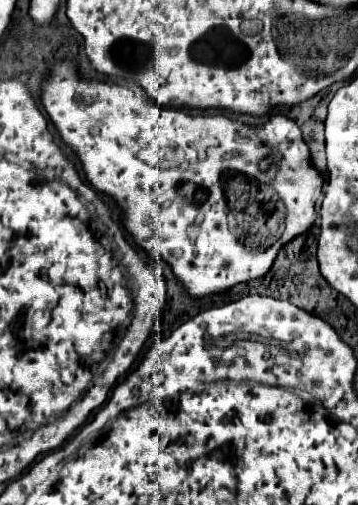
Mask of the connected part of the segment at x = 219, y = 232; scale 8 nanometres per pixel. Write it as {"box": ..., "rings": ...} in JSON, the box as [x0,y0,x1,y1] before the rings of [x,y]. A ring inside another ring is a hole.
{"box":[41,62,322,298],"rings":[[[62,62],[60,66],[53,68],[49,78],[42,84],[41,102],[61,140],[68,142],[68,144],[74,148],[74,152],[78,154],[78,158],[80,158],[80,162],[82,162],[82,168],[84,168],[84,172],[86,172],[86,178],[90,180],[92,187],[97,192],[109,196],[115,206],[124,210],[124,226],[126,226],[126,230],[132,234],[134,242],[144,250],[143,252],[146,253],[149,260],[154,260],[158,263],[161,263],[161,260],[162,262],[168,262],[168,264],[172,266],[174,276],[180,280],[180,284],[186,288],[186,292],[188,292],[190,296],[194,296],[194,298],[208,296],[208,294],[214,294],[214,292],[224,292],[224,290],[232,288],[234,284],[248,282],[248,280],[252,280],[252,278],[264,276],[264,274],[270,270],[270,266],[272,266],[272,262],[274,262],[274,258],[276,258],[276,254],[278,254],[278,248],[280,248],[282,244],[286,244],[288,240],[292,240],[294,236],[304,234],[304,232],[314,224],[314,202],[316,202],[318,194],[322,192],[322,176],[320,176],[320,172],[314,168],[314,164],[312,164],[312,160],[310,160],[310,152],[308,152],[308,146],[306,146],[306,142],[304,142],[304,138],[302,138],[300,128],[298,128],[294,122],[290,122],[288,117],[280,112],[274,111],[264,126],[248,125],[248,132],[245,130],[242,131],[241,134],[241,132],[236,132],[236,128],[237,130],[241,130],[242,123],[239,120],[223,120],[215,125],[215,116],[203,113],[189,114],[180,108],[167,109],[167,107],[160,106],[160,104],[156,104],[156,102],[148,98],[142,88],[136,84],[134,84],[132,88],[110,81],[80,80],[78,74],[76,74],[74,64],[70,64],[70,62]],[[222,172],[246,172],[246,176],[250,176],[250,178],[260,178],[260,182],[266,182],[266,184],[276,186],[276,192],[278,192],[280,200],[282,200],[284,206],[286,206],[284,232],[280,234],[280,238],[276,240],[276,244],[270,244],[270,246],[266,246],[266,248],[256,248],[256,246],[250,246],[250,244],[240,242],[240,240],[232,234],[232,230],[230,230],[230,226],[228,226],[228,220],[226,220],[226,196],[224,196],[224,188],[222,188],[222,180],[220,180],[220,178],[222,178]]]}

